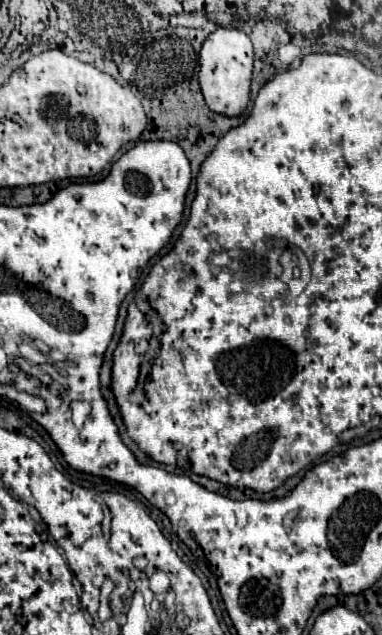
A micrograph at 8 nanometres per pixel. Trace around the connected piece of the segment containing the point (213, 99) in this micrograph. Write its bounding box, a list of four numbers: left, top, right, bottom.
[199,27,253,117]

